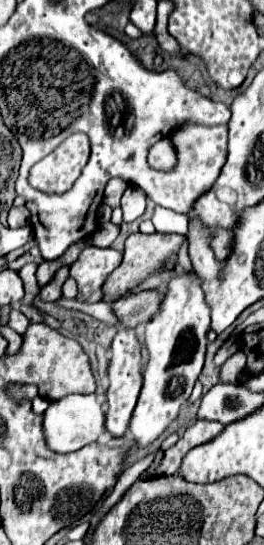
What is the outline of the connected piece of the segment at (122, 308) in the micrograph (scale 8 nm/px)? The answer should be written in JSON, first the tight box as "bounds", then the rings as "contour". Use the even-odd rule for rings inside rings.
{"bounds":[111,289,163,327],"contour":[[[149,289],[125,295],[119,301],[115,301],[111,307],[125,327],[137,327],[151,321],[151,315],[159,311],[161,301],[163,293],[159,293],[157,289]]]}

